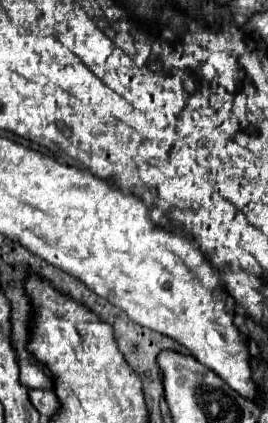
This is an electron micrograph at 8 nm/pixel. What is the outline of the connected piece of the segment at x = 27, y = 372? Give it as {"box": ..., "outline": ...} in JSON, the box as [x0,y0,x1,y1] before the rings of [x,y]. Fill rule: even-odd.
{"box":[20,364,54,390],"outline":[[[24,364],[20,368],[20,376],[26,382],[28,388],[46,388],[46,390],[54,390],[54,380],[52,376],[46,376],[42,366],[36,364]]]}

